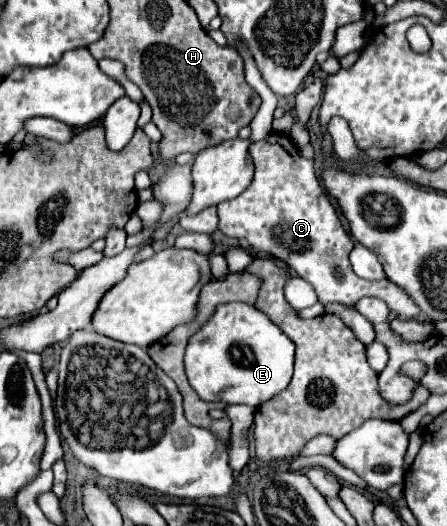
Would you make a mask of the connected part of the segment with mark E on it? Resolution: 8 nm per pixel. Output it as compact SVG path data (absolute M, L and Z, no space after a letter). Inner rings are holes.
M242 302L220 304L210 320L188 340L184 354L184 368L190 386L204 402L222 400L226 404L248 404L258 408L262 402L270 400L278 392L282 392L292 380L292 364L294 364L294 342L256 306Z

